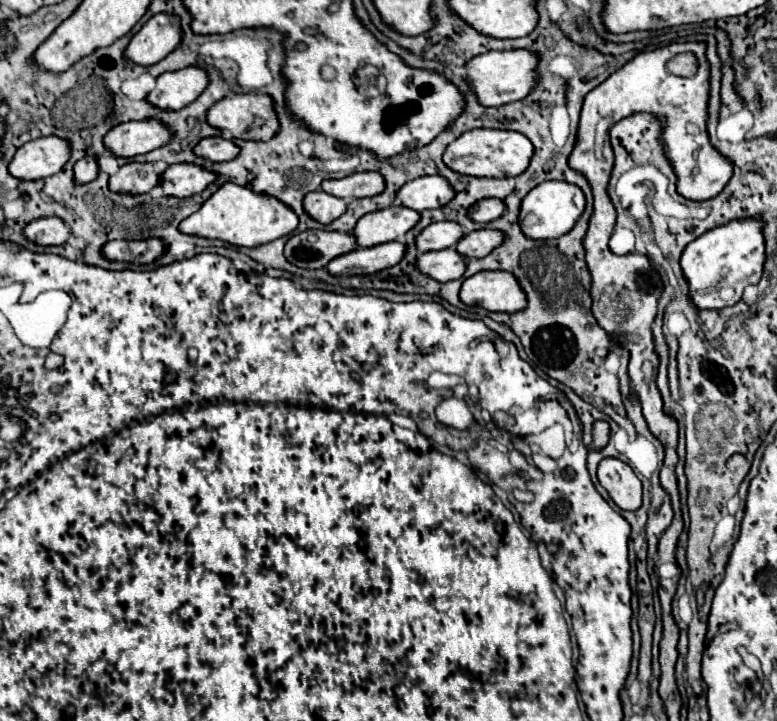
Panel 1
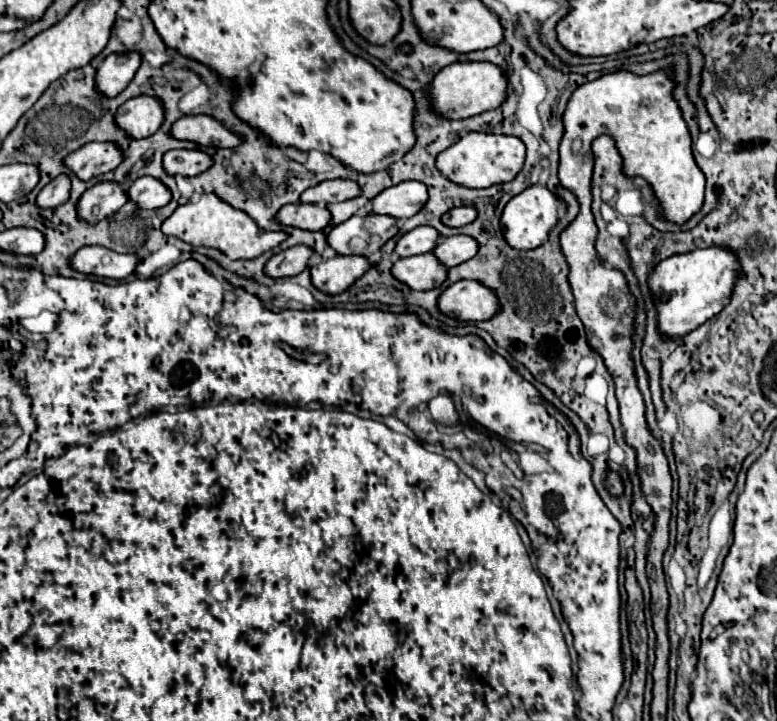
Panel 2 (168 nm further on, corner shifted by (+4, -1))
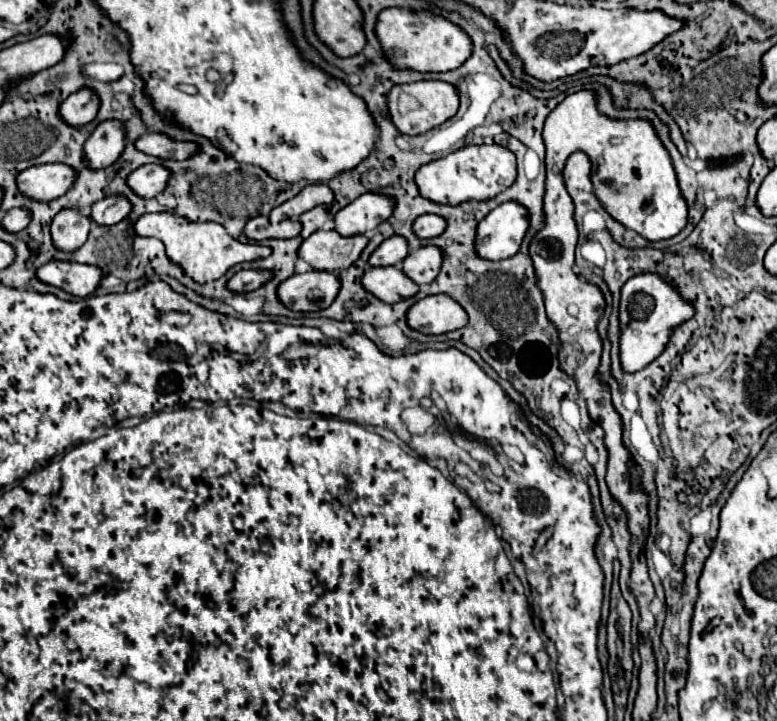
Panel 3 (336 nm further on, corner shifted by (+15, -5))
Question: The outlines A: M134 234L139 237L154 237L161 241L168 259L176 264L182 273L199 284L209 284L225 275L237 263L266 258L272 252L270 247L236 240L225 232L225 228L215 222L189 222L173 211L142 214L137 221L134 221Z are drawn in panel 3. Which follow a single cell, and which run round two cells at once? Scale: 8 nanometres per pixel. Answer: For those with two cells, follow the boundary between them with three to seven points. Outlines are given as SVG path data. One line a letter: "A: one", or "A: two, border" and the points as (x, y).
A: one

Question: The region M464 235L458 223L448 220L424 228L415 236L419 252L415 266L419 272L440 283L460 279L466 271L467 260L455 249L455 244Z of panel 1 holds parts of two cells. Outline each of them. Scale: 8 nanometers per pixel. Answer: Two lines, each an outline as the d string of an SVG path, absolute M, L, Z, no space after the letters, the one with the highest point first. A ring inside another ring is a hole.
M441 220L429 224L420 235L415 236L416 248L419 253L444 250L444 248L455 247L464 235L458 223Z
M455 247L444 248L433 252L419 253L416 256L416 268L419 272L444 283L460 279L466 271L467 260L459 254Z

